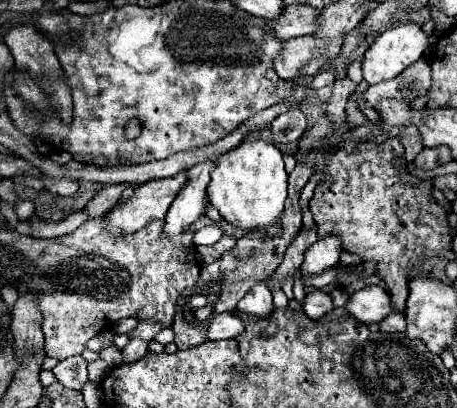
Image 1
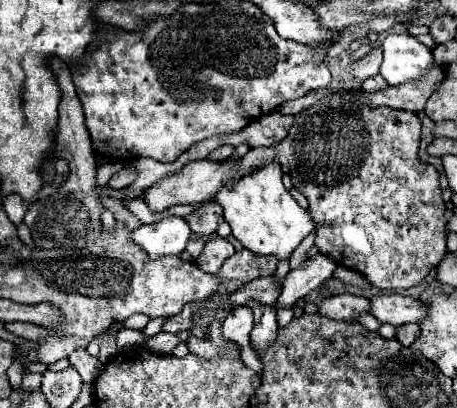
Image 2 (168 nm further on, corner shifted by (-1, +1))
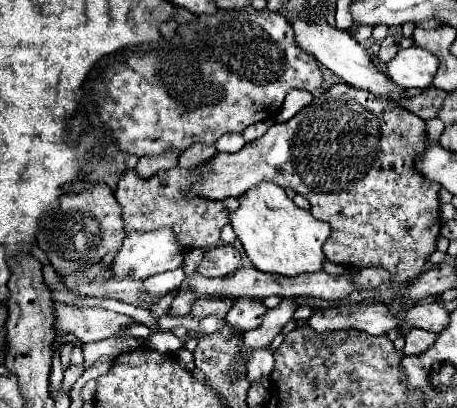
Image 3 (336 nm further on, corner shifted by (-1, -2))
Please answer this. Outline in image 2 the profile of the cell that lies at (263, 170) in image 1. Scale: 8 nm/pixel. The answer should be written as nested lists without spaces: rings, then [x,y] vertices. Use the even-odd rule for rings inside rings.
[[[268,164],[244,180],[234,182],[232,188],[222,188],[216,202],[224,208],[224,220],[232,228],[232,236],[250,252],[260,256],[276,256],[286,260],[298,248],[298,244],[316,228],[310,212],[300,208],[298,202],[282,184],[282,168],[278,164]]]

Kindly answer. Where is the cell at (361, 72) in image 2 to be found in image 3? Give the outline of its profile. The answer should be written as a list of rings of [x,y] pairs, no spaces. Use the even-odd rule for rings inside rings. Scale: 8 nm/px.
[[[388,35],[382,43],[380,43],[380,51],[378,51],[378,61],[380,63],[388,63],[394,55],[396,55],[396,51],[404,45],[404,47],[410,47],[414,41],[410,41],[410,39],[406,39],[404,35]]]

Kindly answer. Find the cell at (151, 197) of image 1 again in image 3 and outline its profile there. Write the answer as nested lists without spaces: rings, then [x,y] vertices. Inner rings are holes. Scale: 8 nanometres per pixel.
[[[338,83],[316,97],[290,121],[272,125],[264,137],[244,145],[238,153],[218,153],[192,183],[188,195],[202,199],[240,197],[262,181],[290,187],[310,201],[310,213],[316,219],[326,221],[332,227],[332,235],[324,245],[328,261],[358,269],[382,267],[390,273],[392,283],[402,285],[422,275],[428,255],[436,251],[436,241],[440,237],[440,185],[424,179],[416,171],[416,161],[422,155],[422,149],[426,149],[424,139],[424,121],[420,117],[394,107],[388,99],[378,99],[370,91]]]

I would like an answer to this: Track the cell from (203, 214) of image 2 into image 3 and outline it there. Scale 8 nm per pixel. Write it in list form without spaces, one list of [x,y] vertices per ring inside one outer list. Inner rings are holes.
[[[198,165],[194,169],[180,169],[174,167],[170,171],[158,171],[150,179],[138,177],[132,169],[124,171],[120,177],[120,183],[114,191],[116,201],[122,207],[122,221],[126,231],[154,231],[160,227],[170,227],[180,245],[184,249],[196,249],[196,247],[216,247],[220,241],[220,231],[224,225],[230,223],[228,213],[238,207],[238,199],[228,197],[224,201],[210,201],[210,199],[198,199],[198,197],[186,197],[184,191],[190,189],[190,183],[200,173],[204,165]]]

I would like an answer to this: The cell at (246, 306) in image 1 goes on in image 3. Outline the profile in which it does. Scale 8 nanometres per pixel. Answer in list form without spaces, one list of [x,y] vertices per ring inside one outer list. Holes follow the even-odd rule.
[[[266,347],[266,349],[260,349],[260,351],[250,353],[250,359],[246,363],[246,375],[248,375],[250,383],[254,383],[260,377],[268,377],[270,371],[272,371],[272,367],[274,367],[272,349]]]

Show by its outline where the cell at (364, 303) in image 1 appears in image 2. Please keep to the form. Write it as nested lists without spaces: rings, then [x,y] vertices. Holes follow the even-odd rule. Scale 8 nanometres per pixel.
[[[384,294],[370,298],[372,314],[386,324],[402,326],[410,322],[422,322],[428,316],[428,306],[416,298],[400,294]]]

